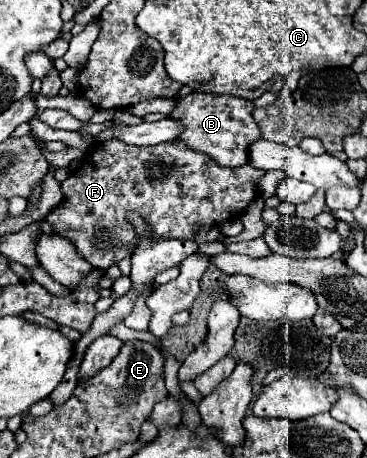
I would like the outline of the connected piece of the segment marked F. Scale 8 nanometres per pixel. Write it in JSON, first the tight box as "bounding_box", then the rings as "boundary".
{"bounding_box":[46,138,264,270],"boundary":[[[118,138],[112,140],[94,140],[86,150],[78,170],[74,170],[66,182],[60,184],[64,200],[58,204],[58,210],[52,210],[46,220],[52,224],[54,232],[66,240],[70,240],[78,254],[88,260],[94,268],[108,270],[112,264],[118,264],[122,258],[132,258],[138,248],[138,232],[132,222],[126,218],[128,212],[138,212],[146,224],[152,238],[166,240],[194,240],[202,226],[218,226],[224,220],[240,216],[248,204],[258,196],[258,182],[264,176],[262,170],[252,166],[226,168],[216,164],[208,154],[196,152],[188,148],[182,140],[162,142],[156,146],[130,146]]]}

